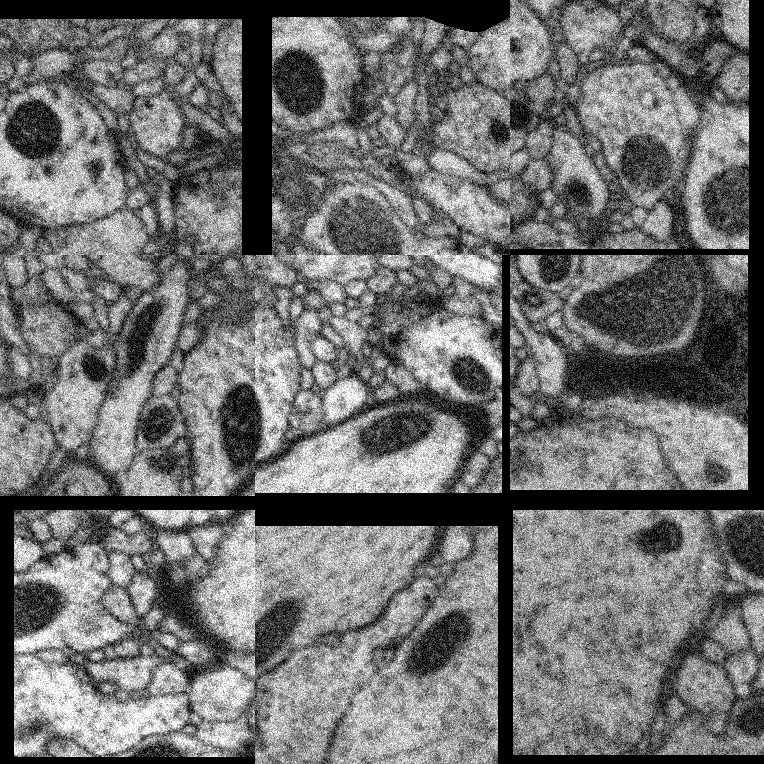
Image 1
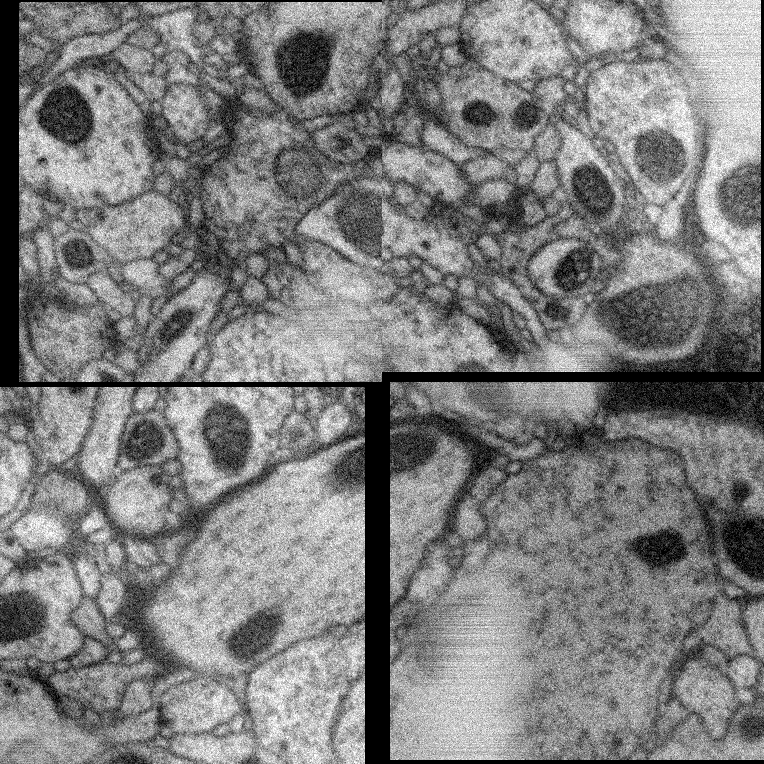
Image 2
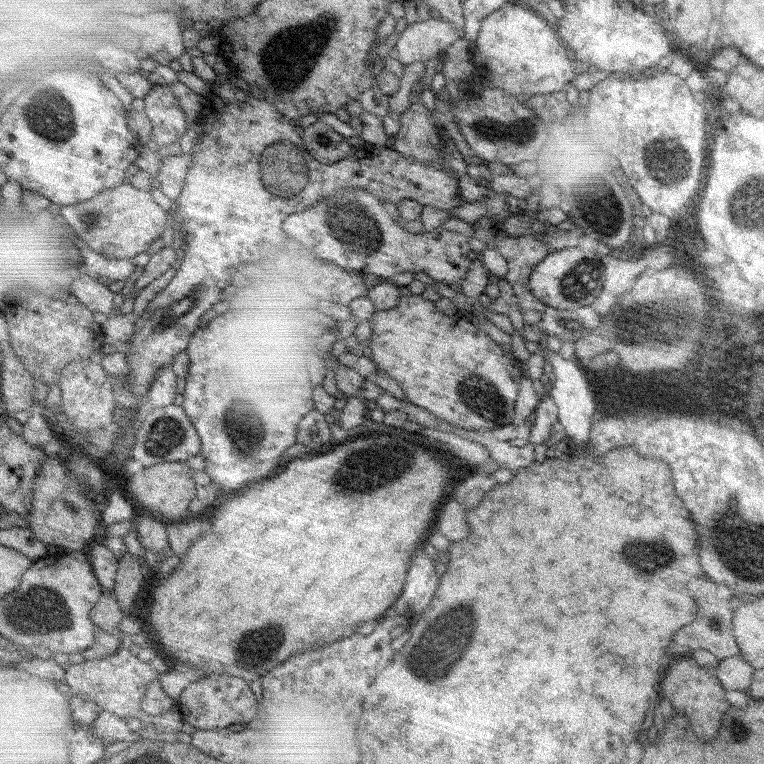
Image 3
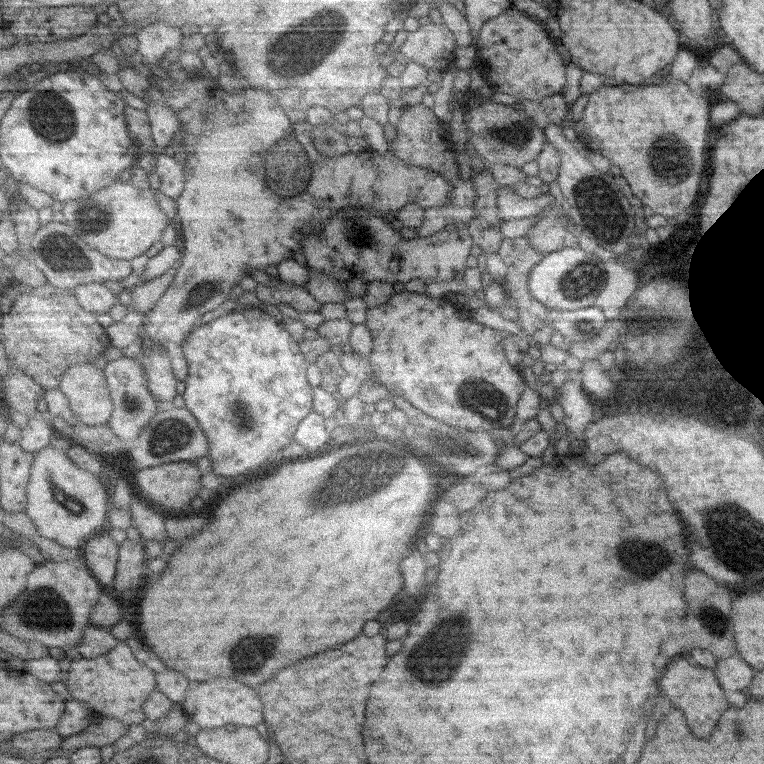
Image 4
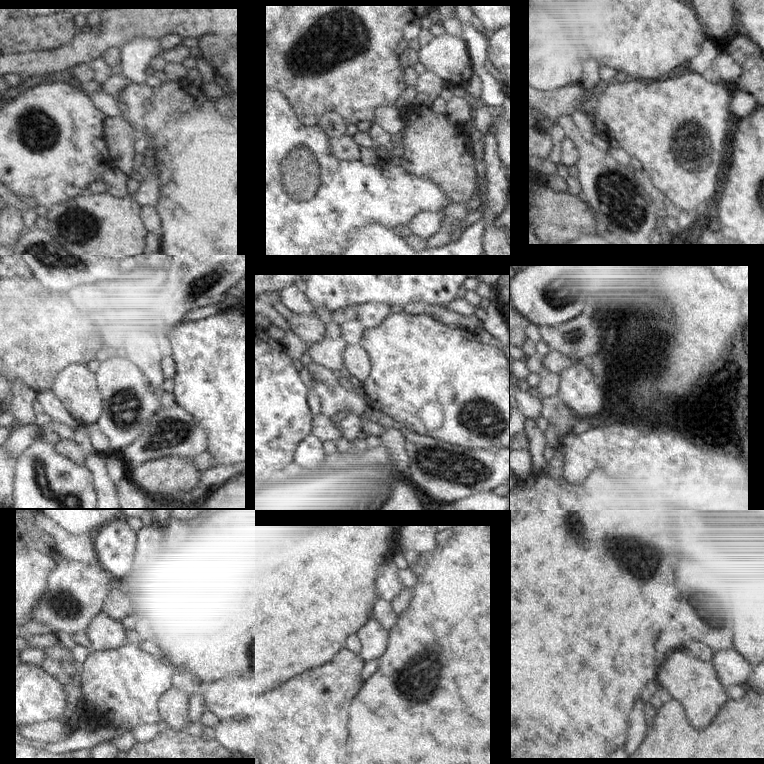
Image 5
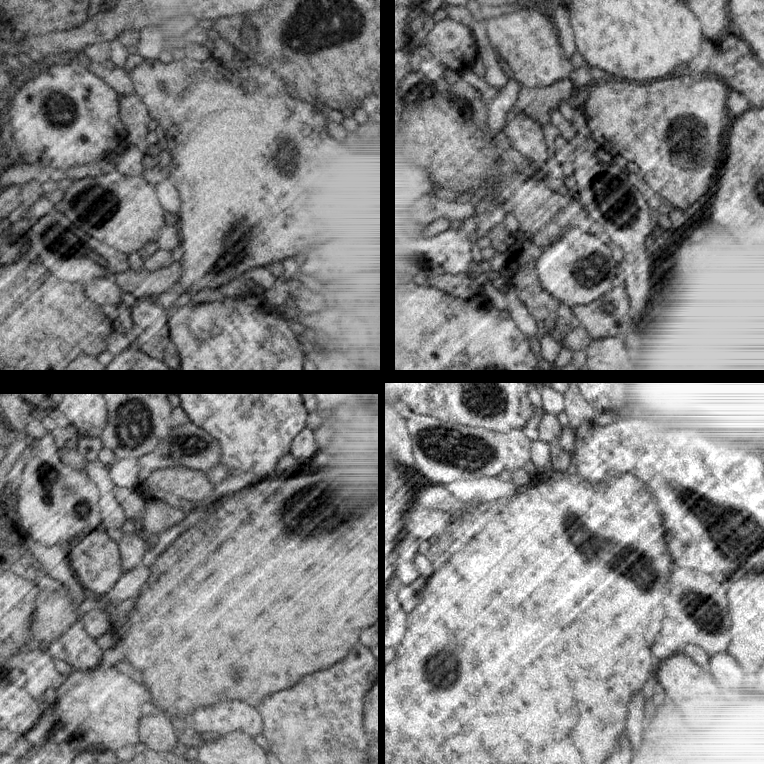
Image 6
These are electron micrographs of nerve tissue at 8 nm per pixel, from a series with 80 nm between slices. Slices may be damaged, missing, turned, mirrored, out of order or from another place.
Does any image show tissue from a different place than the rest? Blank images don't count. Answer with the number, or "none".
none

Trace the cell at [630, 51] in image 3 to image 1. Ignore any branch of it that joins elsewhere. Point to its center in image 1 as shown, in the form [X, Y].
[588, 23]

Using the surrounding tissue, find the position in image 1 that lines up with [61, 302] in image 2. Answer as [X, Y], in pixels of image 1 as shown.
[43, 287]

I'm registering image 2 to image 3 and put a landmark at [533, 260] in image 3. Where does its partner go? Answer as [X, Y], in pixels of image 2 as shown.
[530, 250]

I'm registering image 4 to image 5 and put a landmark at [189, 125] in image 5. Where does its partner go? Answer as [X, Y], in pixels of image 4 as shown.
[207, 117]

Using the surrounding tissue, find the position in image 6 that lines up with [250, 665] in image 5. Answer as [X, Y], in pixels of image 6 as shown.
[230, 684]

